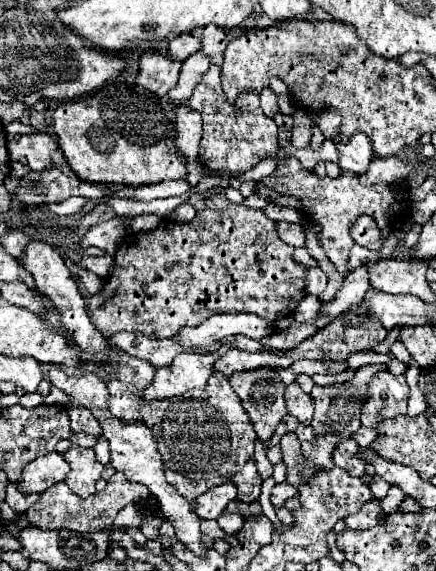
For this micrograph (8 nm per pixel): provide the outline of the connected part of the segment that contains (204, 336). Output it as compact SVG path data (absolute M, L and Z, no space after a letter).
M243 312L241 314L215 314L195 328L189 328L189 326L181 328L173 336L173 340L185 348L209 350L213 344L233 338L237 334L261 340L269 336L271 332L277 332L275 324L257 314L243 314Z

